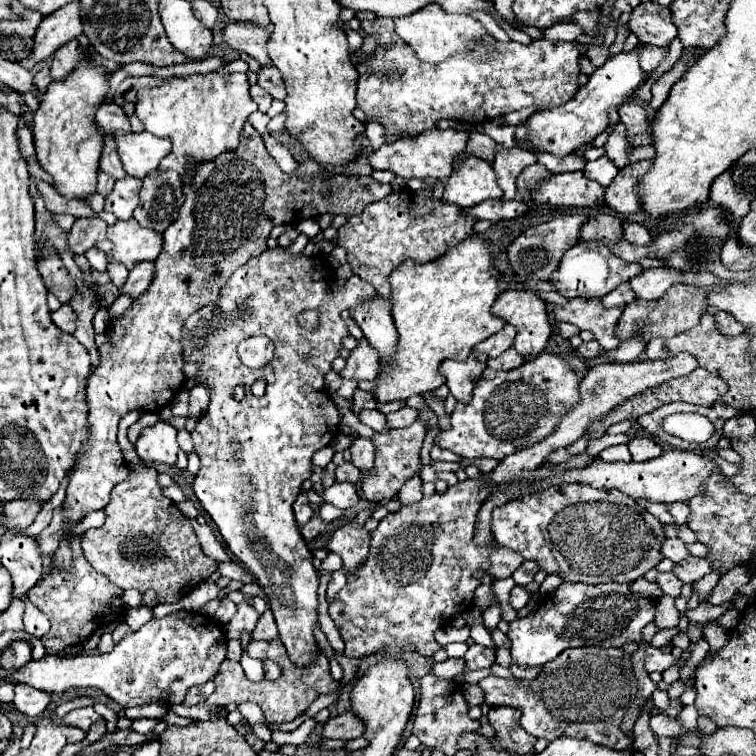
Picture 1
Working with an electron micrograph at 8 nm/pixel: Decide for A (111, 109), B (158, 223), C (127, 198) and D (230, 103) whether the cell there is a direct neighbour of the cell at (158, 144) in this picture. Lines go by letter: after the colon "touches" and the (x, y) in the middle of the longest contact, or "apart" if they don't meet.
A: touches (122, 132)
B: touches (150, 172)
C: touches (134, 176)
D: touches (160, 137)

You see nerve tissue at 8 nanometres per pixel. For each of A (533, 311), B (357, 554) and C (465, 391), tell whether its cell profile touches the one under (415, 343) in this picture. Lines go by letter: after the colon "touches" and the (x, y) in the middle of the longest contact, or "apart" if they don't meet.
A: touches (492, 309)
B: apart
C: touches (449, 358)

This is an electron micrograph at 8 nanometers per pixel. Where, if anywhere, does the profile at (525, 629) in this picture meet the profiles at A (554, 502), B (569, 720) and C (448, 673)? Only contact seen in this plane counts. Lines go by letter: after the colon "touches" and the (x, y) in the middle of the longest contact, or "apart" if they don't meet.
A: touches (595, 584)
B: touches (582, 646)
C: apart

